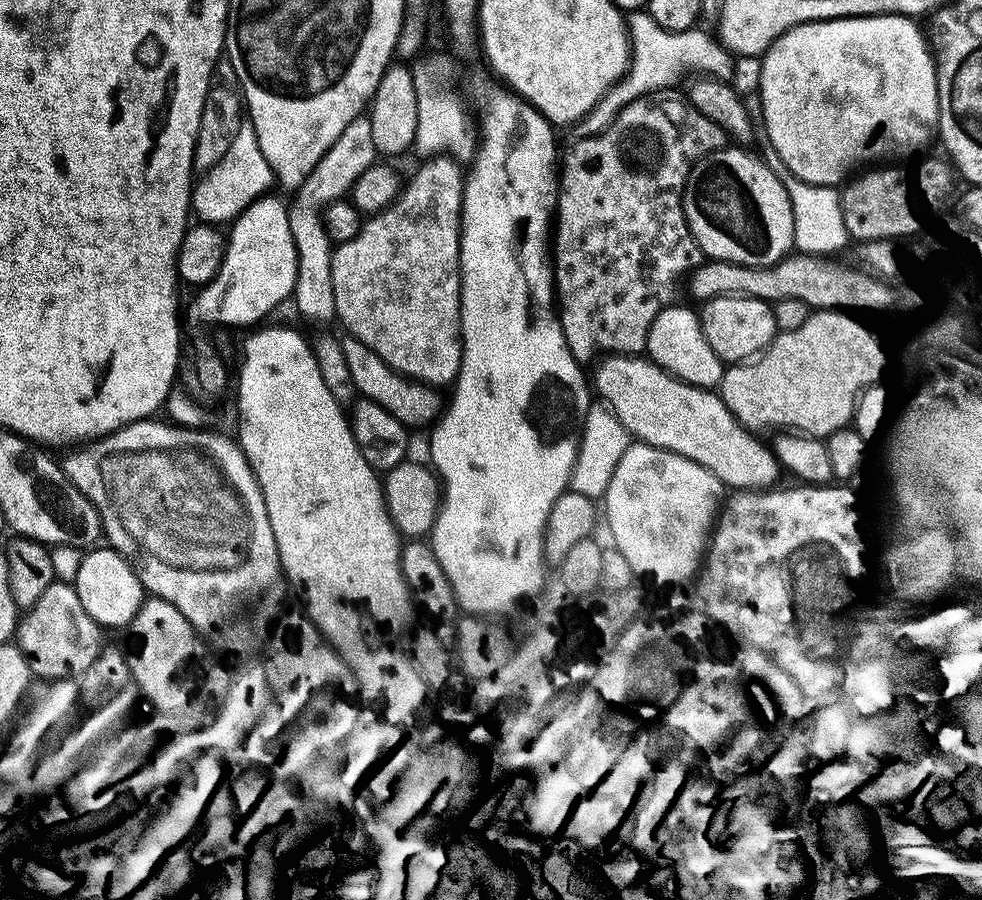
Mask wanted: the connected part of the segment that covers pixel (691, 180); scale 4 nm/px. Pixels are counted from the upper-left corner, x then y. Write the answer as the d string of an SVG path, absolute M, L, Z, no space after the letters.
M727 143L710 145L704 157L692 165L689 163L679 177L680 188L685 192L684 212L688 224L706 258L711 261L755 269L775 267L795 249L795 218L790 191L769 163L761 157L746 154L735 143Z

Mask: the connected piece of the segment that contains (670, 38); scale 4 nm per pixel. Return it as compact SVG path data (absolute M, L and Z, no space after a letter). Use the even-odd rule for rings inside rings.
M646 10L635 11L631 16L633 18L630 18L628 24L632 45L630 69L622 82L609 89L590 115L586 116L584 122L578 126L578 130L574 133L577 139L600 138L610 130L614 130L615 122L628 105L633 104L643 94L653 93L654 90L673 89L680 72L689 67L714 78L733 77L735 67L730 64L726 66L722 59L714 58L715 51L704 48L701 35L695 29L674 34L654 23Z

